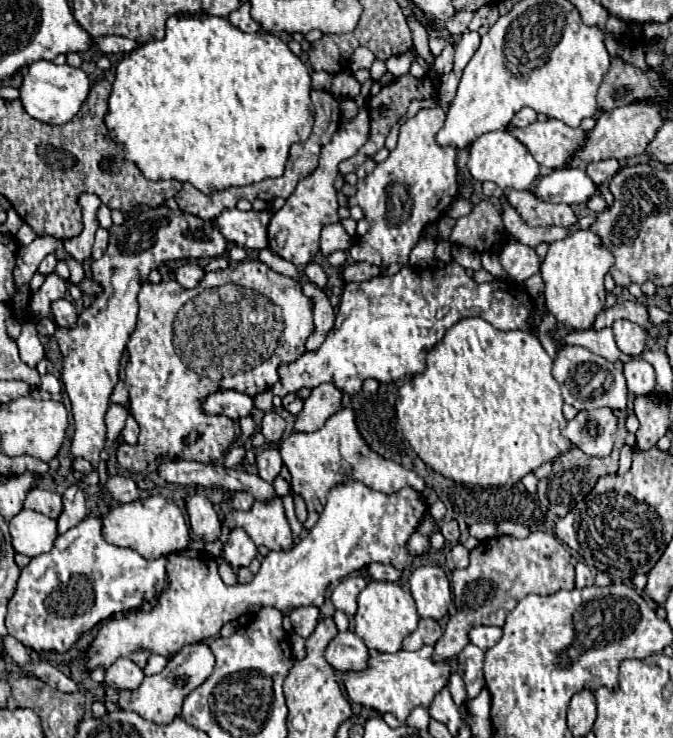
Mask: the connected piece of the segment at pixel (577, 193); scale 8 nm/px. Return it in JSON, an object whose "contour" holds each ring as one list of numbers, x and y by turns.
{"contour":[[559,168,541,174,531,192,543,202,571,206,589,200,597,192,597,186,581,168]]}

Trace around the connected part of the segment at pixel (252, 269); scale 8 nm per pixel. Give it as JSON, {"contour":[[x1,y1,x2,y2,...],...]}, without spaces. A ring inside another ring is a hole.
{"contour":[[243,260,237,264,231,262,225,270,207,272,203,282,193,290,185,290,175,280,159,284,145,282,139,292,139,320,127,344,129,362,125,368,129,412,137,420,141,432,135,446,120,442,116,452,120,465,129,472,138,473,146,469,151,460,167,454,203,464,213,464,223,458,225,450,235,438,237,422,231,418,223,418,221,414,213,416,203,412,201,400,221,390,235,390,247,396,269,390,271,384,279,380,277,364,295,360,305,352,305,340,313,332,311,310,311,300,303,296,301,286,293,278,273,272,267,264,259,260],[191,432,197,432,199,436,195,442,187,444,185,440]]}

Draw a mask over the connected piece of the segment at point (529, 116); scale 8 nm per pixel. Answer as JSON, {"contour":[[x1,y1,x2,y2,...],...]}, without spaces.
{"contour":[[523,108,523,110,519,110,519,112,513,116,513,120,509,122,509,128,523,128,523,126,535,122,535,120,537,120,535,110,531,110,531,108]]}

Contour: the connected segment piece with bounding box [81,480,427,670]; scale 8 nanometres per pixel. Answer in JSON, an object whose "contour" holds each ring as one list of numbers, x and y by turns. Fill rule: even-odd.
{"contour":[[357,480,349,484,335,484,327,494,327,504,319,522,305,534,305,538,295,542,295,546,287,552,269,552,255,578,249,584,237,586,223,584,217,570,217,560,209,552,191,548,173,552,167,556,169,586,159,594,157,604,149,612,137,610,119,620,113,618,105,622,89,646,87,658,81,666,89,670,95,666,109,668,119,656,123,656,143,668,149,654,171,658,187,644,217,636,223,624,237,620,247,612,257,612,265,606,273,606,281,612,299,606,321,606,331,582,361,570,369,562,383,562,395,566,397,570,405,570,415,560,407,548,409,538,417,532,425,512,425,496,411,486,405,486,393,494,383,494]]}

